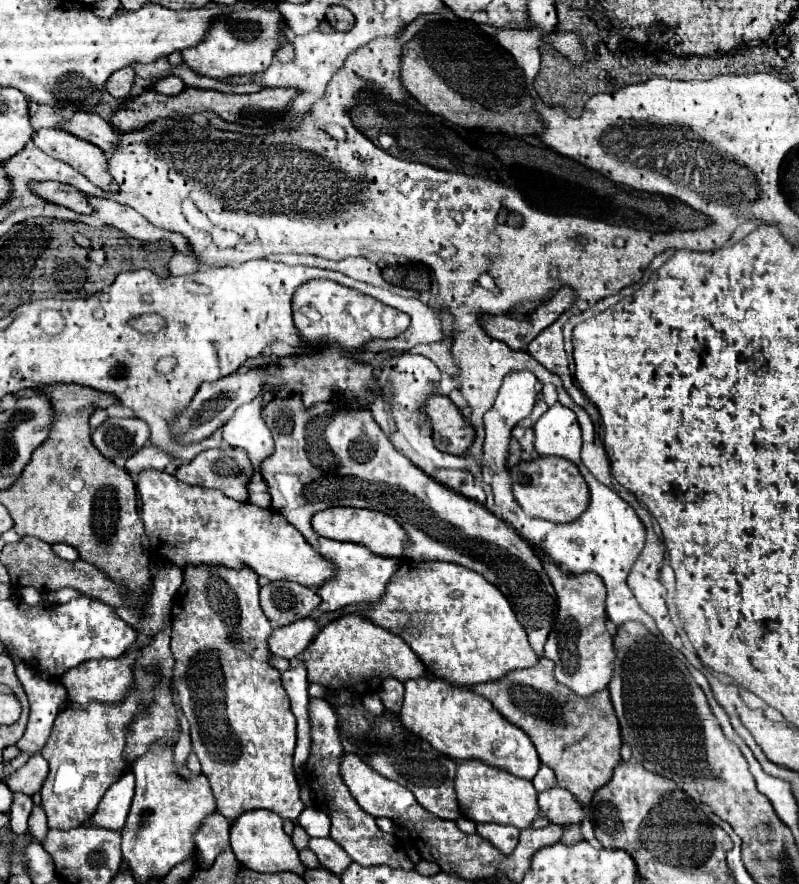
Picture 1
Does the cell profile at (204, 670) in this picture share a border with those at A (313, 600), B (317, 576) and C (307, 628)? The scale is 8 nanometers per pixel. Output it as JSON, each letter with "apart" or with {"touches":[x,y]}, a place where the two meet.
{"A":{"touches":[262,611]},"B":{"touches":[223,567]},"C":{"touches":[268,643]}}

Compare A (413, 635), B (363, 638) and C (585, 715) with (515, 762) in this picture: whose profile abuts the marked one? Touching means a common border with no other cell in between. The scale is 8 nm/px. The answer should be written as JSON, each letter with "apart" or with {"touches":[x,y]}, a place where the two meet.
{"A":{"touches":[448,683]},"B":{"touches":[415,679]},"C":{"touches":[510,722]}}

